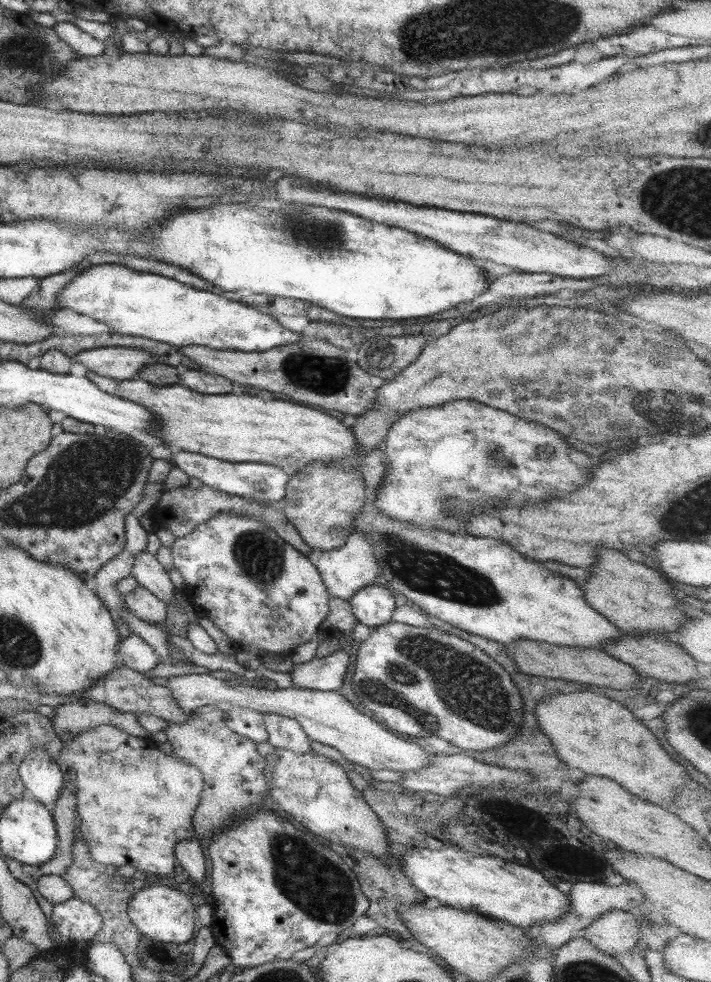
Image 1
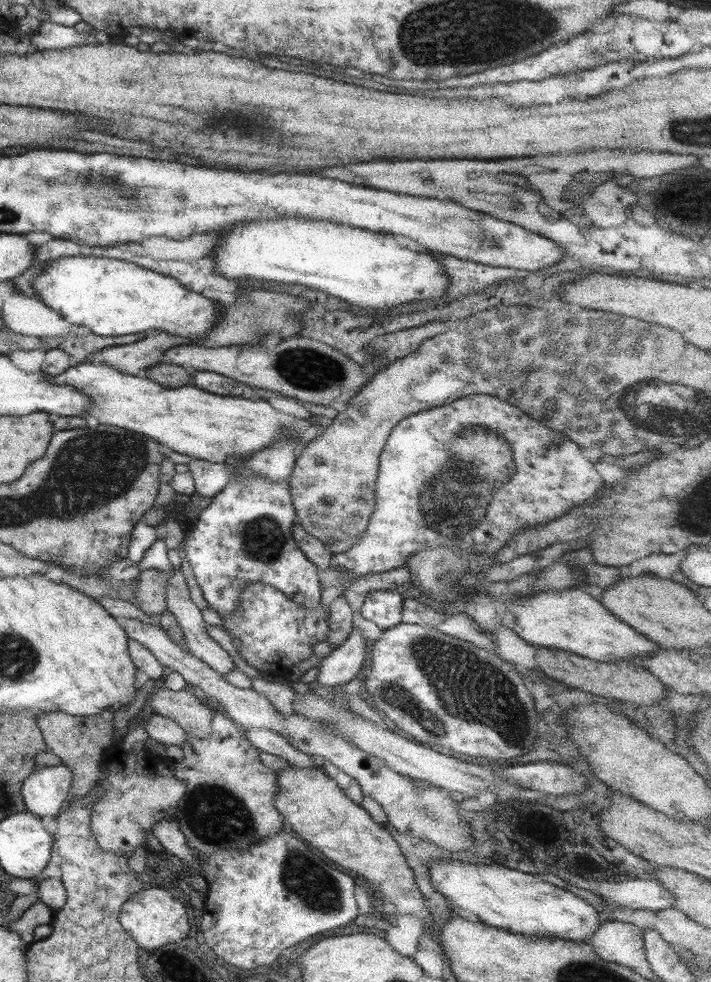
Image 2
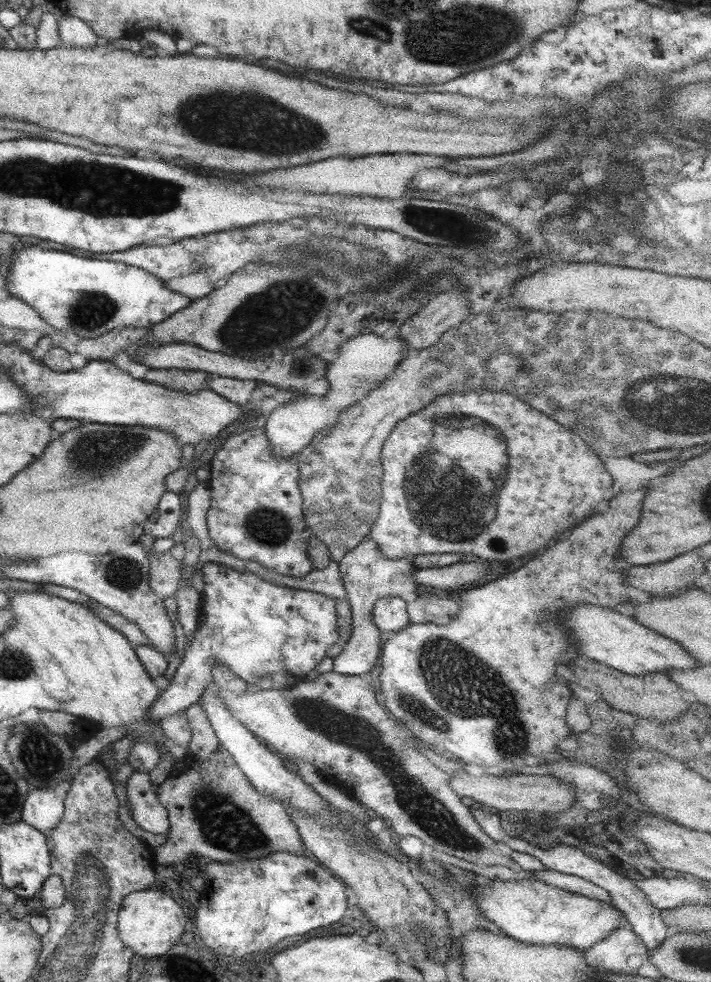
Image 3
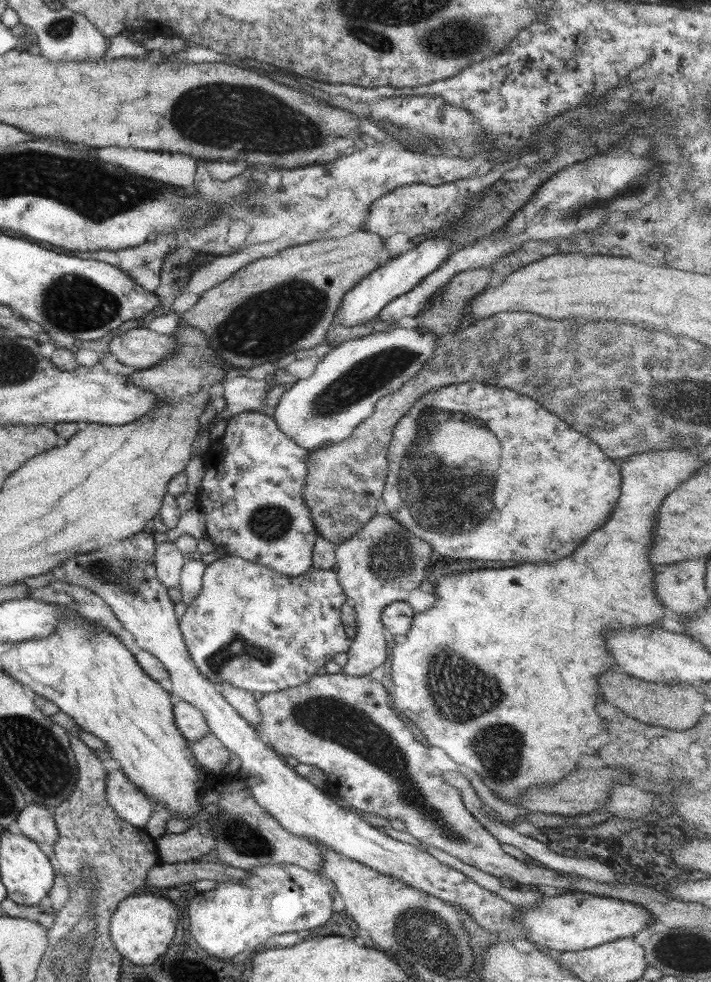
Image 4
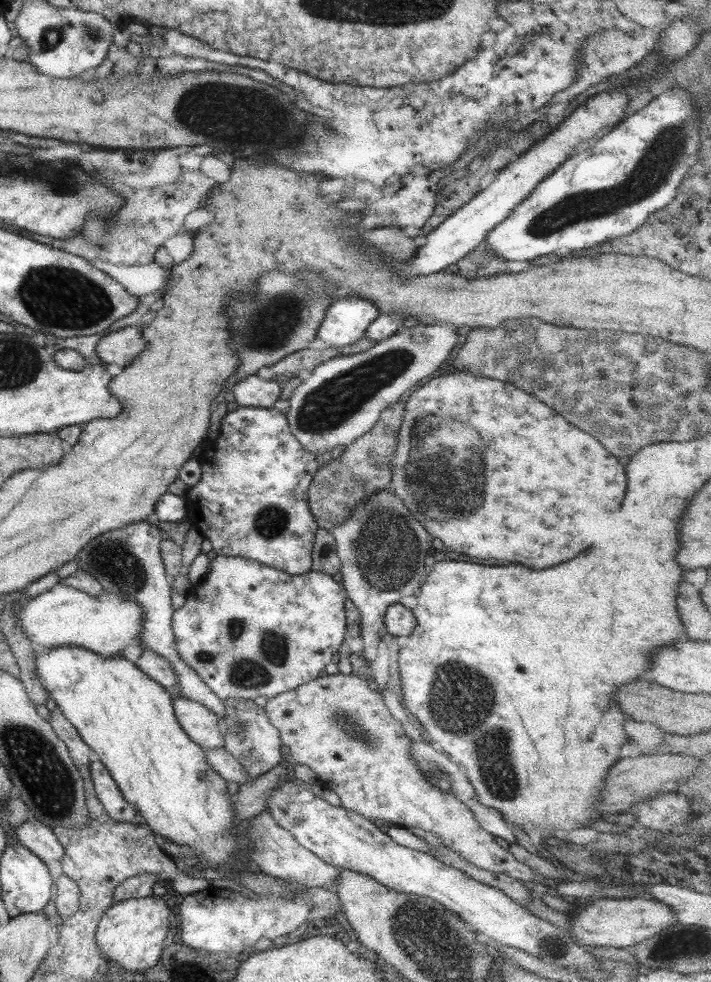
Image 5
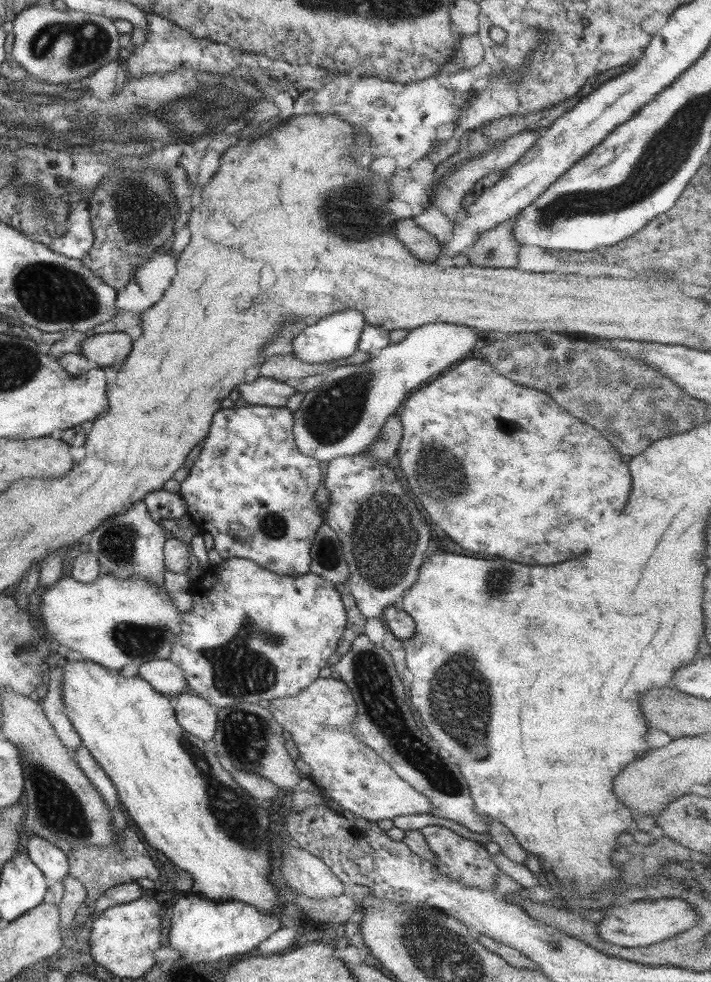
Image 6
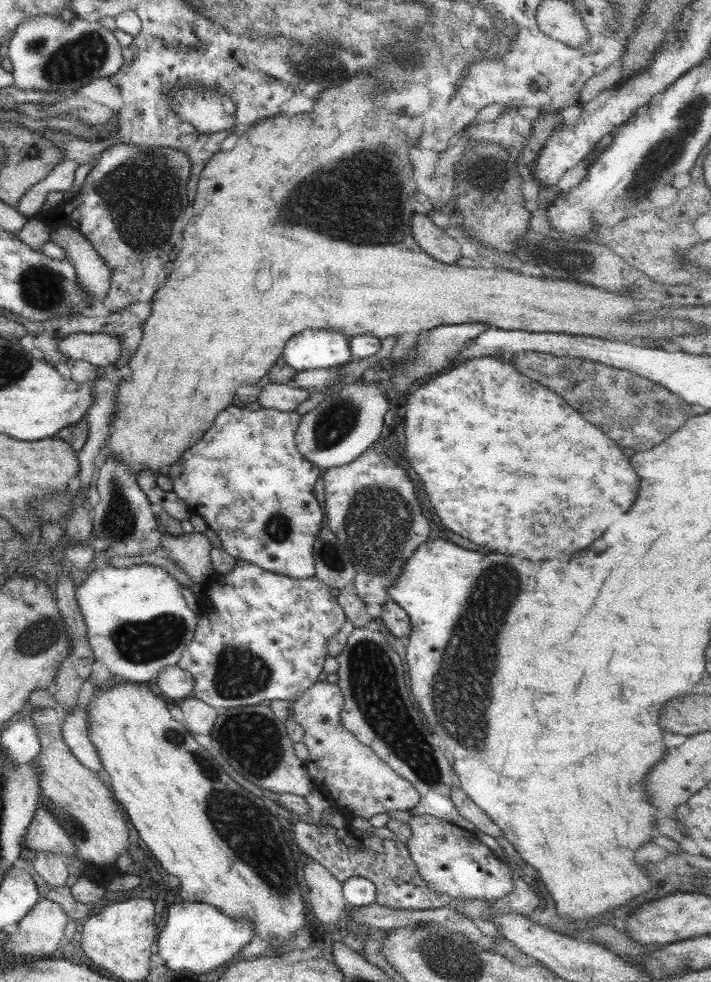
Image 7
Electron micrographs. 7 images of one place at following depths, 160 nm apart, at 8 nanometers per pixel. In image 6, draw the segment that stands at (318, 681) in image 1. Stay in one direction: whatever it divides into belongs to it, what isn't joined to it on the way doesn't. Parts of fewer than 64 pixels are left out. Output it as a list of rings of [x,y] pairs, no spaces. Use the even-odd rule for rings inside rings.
[[[363,453],[330,460],[323,481],[330,500],[325,511],[324,523],[335,531],[348,566],[348,577],[342,589],[353,597],[356,608],[366,620],[379,619],[382,617],[382,611],[395,604],[414,583],[419,565],[423,562],[425,554],[431,550],[427,548],[429,526],[417,512],[413,496],[409,496],[401,486],[399,472],[395,468],[371,460]]]

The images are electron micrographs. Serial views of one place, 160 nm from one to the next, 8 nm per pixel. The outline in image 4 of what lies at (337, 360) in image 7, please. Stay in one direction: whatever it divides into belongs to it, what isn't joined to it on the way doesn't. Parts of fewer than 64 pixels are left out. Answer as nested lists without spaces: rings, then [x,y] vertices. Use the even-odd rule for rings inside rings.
[[[435,237],[422,240],[414,248],[409,249],[400,256],[395,256],[386,261],[383,266],[374,269],[357,286],[352,286],[341,297],[338,308],[340,310],[338,324],[343,326],[357,326],[363,324],[375,316],[379,316],[380,310],[391,300],[401,294],[409,292],[417,286],[428,274],[437,271],[441,263],[447,260],[451,250],[449,239]]]

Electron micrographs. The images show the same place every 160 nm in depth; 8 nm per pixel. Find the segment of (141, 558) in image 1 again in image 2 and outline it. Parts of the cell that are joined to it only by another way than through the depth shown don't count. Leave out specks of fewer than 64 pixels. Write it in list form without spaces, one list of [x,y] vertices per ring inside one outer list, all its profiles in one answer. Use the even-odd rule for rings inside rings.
[[[179,569],[173,570],[173,574],[165,579],[164,589],[166,590],[165,608],[175,617],[177,625],[181,628],[181,632],[183,632],[181,642],[187,645],[188,653],[205,663],[205,665],[207,665],[209,669],[212,669],[217,675],[225,675],[231,672],[233,670],[231,657],[206,634],[205,622],[203,622],[201,618],[199,608],[197,608],[189,598],[185,579],[183,579],[183,574]]]

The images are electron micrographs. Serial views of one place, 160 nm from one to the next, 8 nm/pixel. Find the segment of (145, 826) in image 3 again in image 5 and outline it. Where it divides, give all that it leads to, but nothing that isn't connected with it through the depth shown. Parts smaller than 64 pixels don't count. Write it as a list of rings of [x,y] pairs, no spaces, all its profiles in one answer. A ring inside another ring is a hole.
[[[91,751],[87,758],[89,761],[88,773],[92,780],[96,799],[113,820],[128,825],[137,816],[134,806],[123,800],[117,785],[99,760],[99,755]]]

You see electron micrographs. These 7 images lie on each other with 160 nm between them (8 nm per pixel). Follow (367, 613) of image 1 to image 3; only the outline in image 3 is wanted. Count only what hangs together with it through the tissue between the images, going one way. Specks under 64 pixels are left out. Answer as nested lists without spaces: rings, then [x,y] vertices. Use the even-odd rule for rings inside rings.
[[[397,596],[380,599],[371,609],[371,620],[381,633],[395,634],[408,624],[406,604]]]

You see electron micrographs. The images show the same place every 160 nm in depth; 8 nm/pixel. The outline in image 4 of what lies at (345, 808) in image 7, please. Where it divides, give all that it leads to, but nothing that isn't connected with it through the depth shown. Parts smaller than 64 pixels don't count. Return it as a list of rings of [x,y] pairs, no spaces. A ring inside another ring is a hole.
[[[344,673],[314,675],[299,686],[263,694],[256,703],[262,721],[255,730],[264,739],[265,744],[281,757],[293,756],[301,764],[317,766],[327,774],[326,784],[333,785],[337,799],[349,809],[374,814],[387,820],[397,818],[406,826],[406,832],[419,842],[457,857],[462,863],[494,877],[508,876],[522,889],[530,886],[532,889],[553,887],[562,892],[573,891],[570,880],[559,876],[556,871],[539,868],[523,860],[518,861],[501,851],[500,842],[488,833],[466,808],[463,808],[459,791],[443,782],[441,772],[429,762],[427,748],[413,738],[409,729],[405,727],[403,718],[397,716],[397,712],[392,708],[390,694],[370,675],[349,676]]]

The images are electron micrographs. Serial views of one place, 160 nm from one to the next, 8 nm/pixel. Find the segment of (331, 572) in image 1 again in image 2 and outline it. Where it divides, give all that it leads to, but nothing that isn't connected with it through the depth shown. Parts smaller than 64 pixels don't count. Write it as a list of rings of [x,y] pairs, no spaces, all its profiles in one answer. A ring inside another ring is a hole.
[[[476,393],[443,407],[403,417],[391,429],[379,455],[376,505],[366,531],[351,548],[332,555],[331,566],[356,578],[403,567],[412,554],[439,546],[490,556],[517,532],[541,526],[571,508],[591,501],[604,482],[593,464],[581,455],[580,446],[563,433],[546,427],[503,401]],[[503,482],[507,484],[503,486],[503,492],[499,492],[499,500],[491,500],[493,492],[497,492]]]

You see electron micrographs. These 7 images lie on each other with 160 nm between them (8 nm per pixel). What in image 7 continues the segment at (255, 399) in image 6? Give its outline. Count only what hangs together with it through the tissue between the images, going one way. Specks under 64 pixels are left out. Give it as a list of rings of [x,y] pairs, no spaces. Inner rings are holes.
[[[267,384],[259,389],[257,403],[263,409],[273,409],[278,412],[292,412],[303,400],[309,398],[309,392],[291,384]]]

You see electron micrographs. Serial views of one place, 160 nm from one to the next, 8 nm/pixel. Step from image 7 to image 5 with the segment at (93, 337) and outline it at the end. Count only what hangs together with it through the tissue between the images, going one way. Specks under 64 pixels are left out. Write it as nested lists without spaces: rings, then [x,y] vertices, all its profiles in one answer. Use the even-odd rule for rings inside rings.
[[[129,325],[106,334],[96,342],[96,355],[103,365],[116,364],[124,368],[146,345],[140,332],[134,325]]]

